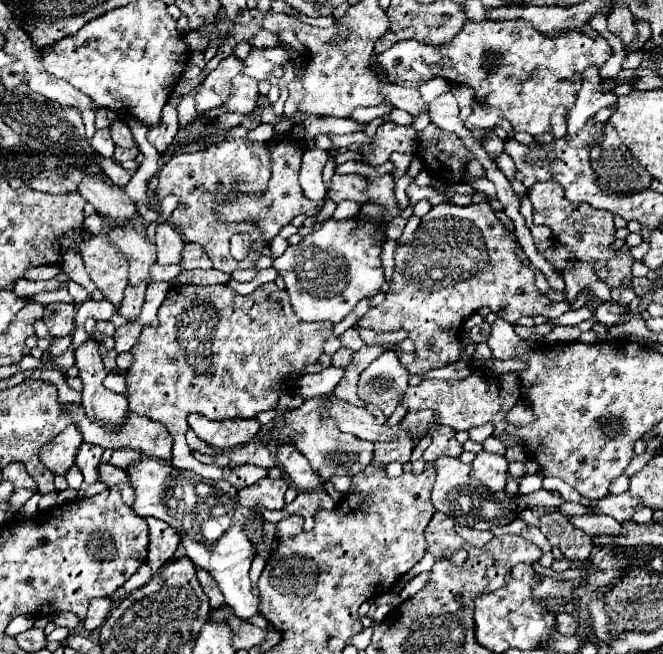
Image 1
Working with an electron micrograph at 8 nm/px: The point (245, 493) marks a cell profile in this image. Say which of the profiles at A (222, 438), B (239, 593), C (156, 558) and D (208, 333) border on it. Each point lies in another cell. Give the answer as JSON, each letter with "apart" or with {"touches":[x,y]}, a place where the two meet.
{"A":"apart","B":{"touches":[240,502]},"C":"apart","D":{"touches":[252,483]}}

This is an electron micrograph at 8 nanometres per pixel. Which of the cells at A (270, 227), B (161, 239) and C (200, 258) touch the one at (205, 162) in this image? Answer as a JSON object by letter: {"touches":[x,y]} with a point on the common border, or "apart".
{"A":{"touches":[249,194]},"B":{"touches":[176,231]},"C":{"touches":[204,250]}}

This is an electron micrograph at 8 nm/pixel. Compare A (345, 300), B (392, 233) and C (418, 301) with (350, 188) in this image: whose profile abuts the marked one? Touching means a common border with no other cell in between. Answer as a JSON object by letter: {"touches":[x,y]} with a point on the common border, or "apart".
{"A":{"touches":[365,190]},"B":"apart","C":"apart"}

